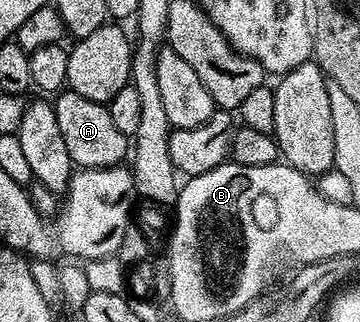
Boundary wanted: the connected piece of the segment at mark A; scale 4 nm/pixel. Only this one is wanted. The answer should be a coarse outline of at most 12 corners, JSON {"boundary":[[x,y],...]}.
{"boundary":[[70,89],[53,102],[76,168],[118,167],[129,136],[106,103]]}

